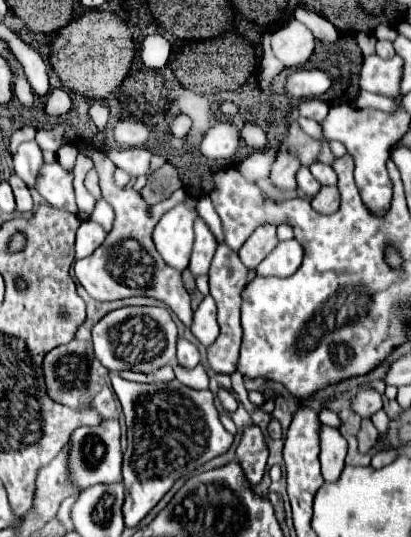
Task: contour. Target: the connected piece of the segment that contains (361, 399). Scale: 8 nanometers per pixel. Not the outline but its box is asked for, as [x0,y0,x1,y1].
[351,389,382,417]

